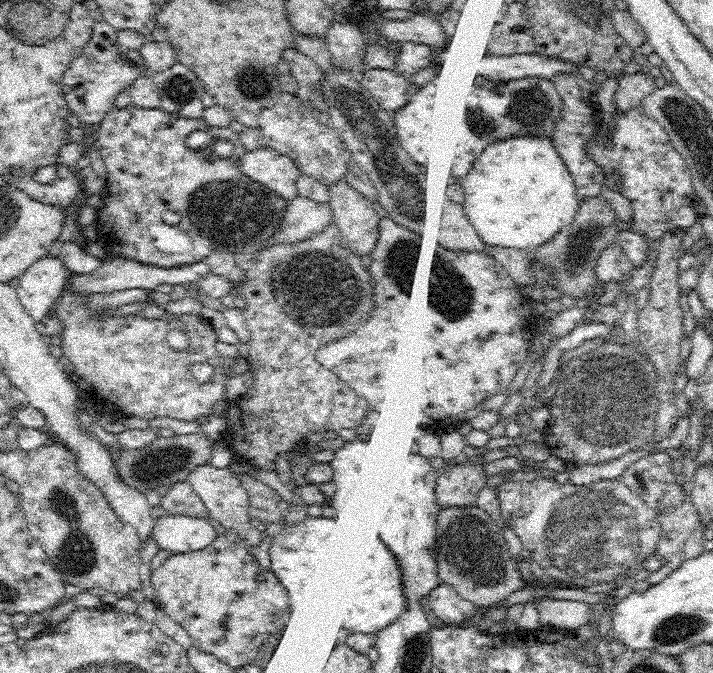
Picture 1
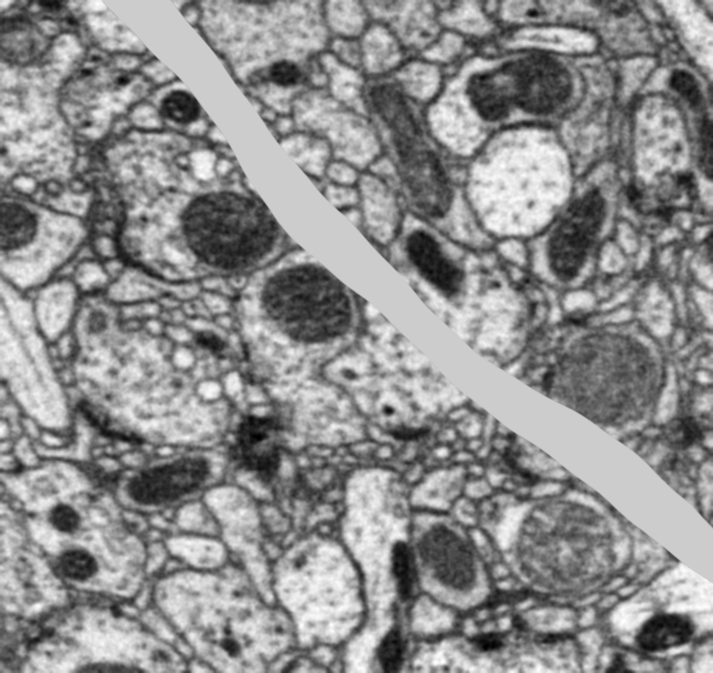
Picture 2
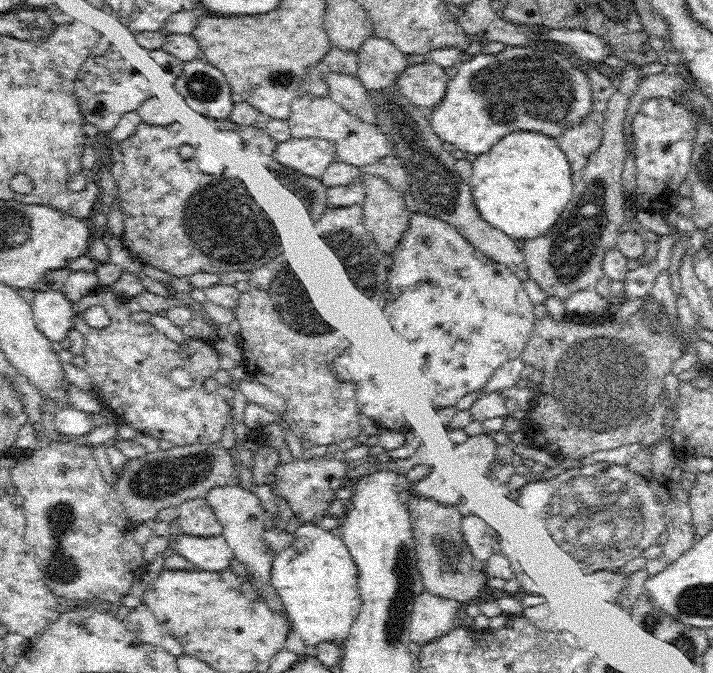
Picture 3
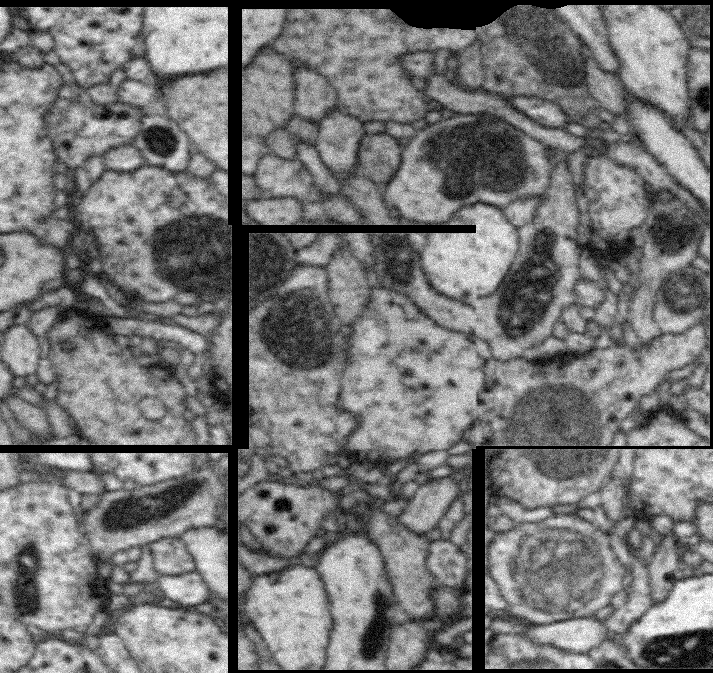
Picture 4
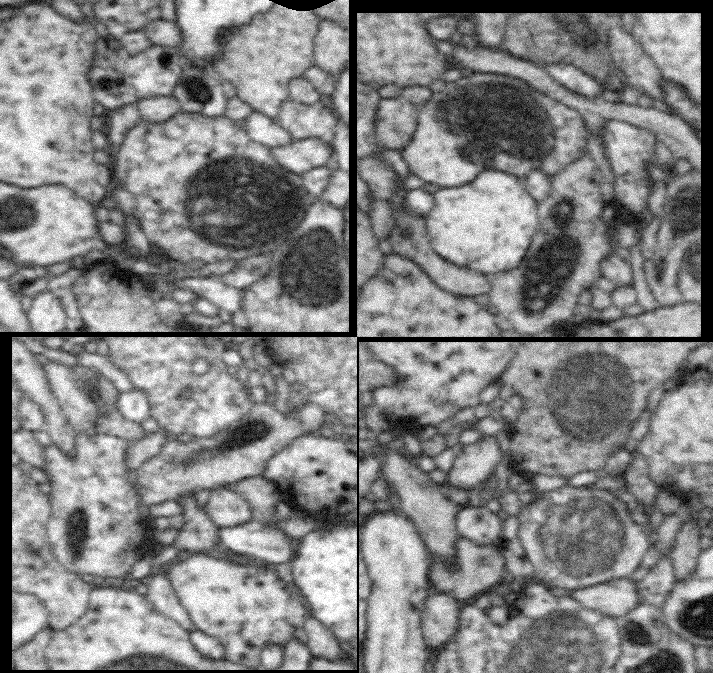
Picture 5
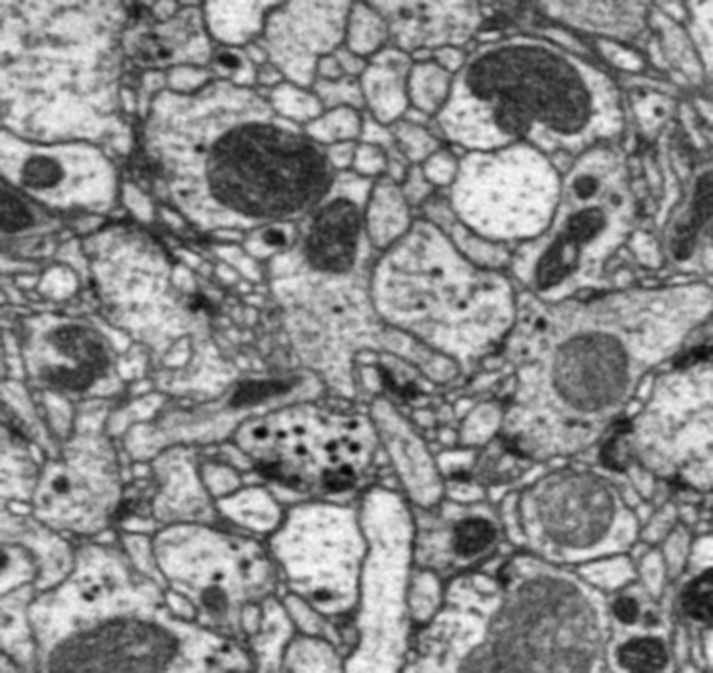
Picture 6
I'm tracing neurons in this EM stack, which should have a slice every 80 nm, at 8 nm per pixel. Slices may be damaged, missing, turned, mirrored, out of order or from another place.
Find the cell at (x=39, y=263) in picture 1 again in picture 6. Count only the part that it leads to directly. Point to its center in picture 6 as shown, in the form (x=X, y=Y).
(x=58, y=283)

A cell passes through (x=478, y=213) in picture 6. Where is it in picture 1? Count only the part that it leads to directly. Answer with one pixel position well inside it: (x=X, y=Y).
(x=519, y=194)

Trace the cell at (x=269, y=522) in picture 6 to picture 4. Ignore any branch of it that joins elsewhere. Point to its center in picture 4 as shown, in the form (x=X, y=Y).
(x=189, y=590)

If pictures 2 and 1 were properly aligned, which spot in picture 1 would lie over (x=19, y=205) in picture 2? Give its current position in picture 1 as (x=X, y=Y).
(x=7, y=193)

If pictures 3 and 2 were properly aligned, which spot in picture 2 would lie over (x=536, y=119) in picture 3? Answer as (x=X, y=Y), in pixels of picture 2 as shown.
(x=534, y=119)

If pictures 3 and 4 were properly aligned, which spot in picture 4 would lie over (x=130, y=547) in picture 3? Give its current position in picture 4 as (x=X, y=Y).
(x=101, y=582)

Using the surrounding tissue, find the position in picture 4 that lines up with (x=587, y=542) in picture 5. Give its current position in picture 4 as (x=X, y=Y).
(x=562, y=576)

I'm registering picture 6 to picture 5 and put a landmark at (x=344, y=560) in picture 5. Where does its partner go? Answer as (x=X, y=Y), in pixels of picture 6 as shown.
(x=328, y=532)

